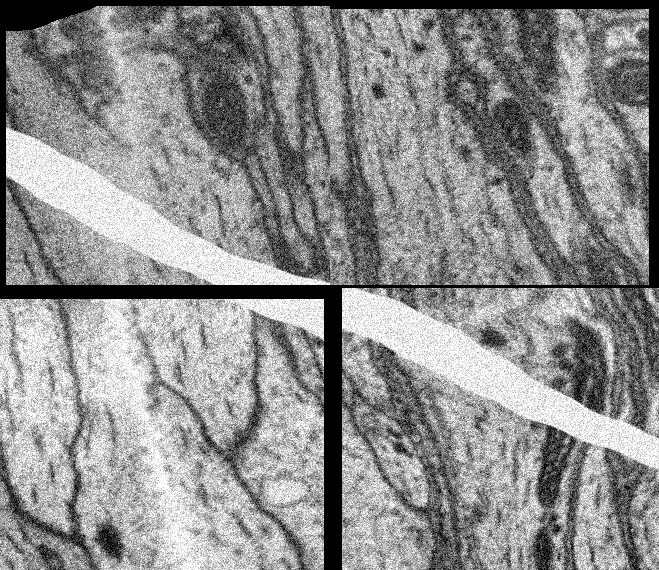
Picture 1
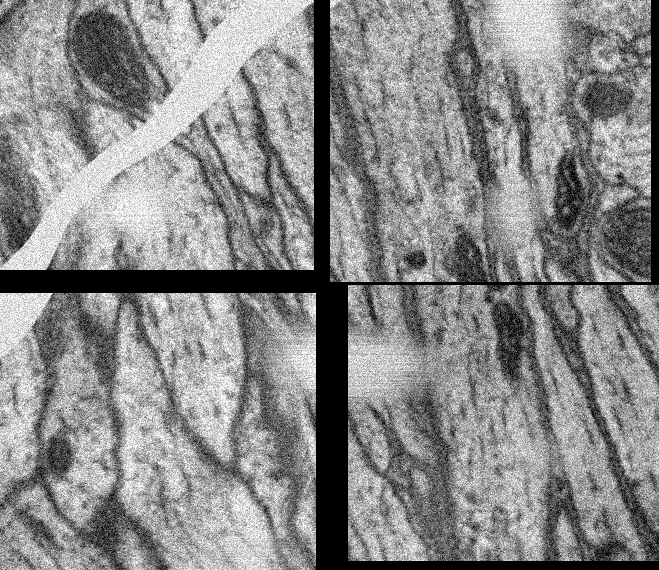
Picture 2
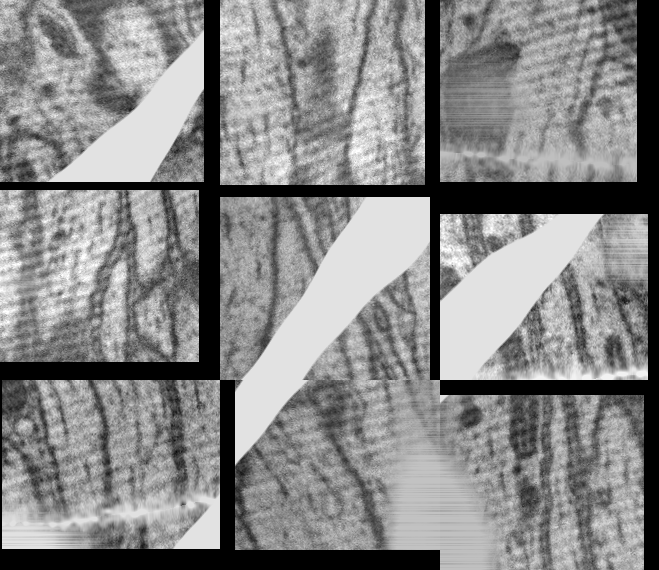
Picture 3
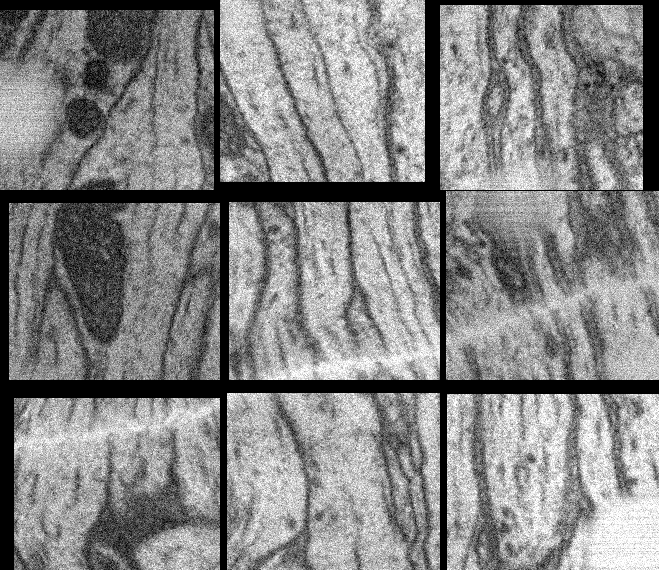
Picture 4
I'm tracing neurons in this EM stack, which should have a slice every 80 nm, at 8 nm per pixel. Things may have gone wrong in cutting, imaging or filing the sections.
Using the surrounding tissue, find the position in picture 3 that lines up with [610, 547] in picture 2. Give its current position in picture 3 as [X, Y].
[151, 315]

